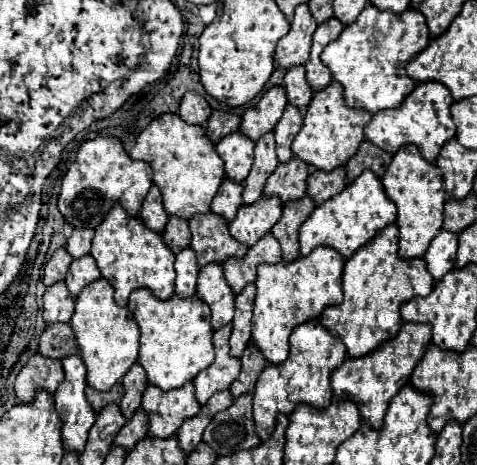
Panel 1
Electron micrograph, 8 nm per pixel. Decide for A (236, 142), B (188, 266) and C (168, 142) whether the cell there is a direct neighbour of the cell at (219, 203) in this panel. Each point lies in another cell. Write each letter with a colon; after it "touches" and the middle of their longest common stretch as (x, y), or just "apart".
A: touches (233, 180)
B: apart
C: touches (215, 194)

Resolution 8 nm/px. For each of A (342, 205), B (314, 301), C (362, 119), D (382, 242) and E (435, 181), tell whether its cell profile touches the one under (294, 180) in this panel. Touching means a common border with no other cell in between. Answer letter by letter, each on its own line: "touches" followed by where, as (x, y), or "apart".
A: apart
B: apart
C: touches (300, 160)
D: apart
E: apart

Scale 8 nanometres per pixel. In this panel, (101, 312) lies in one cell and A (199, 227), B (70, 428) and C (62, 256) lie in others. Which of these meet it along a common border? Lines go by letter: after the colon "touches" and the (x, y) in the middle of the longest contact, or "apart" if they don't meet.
A: apart
B: touches (85, 368)
C: apart

